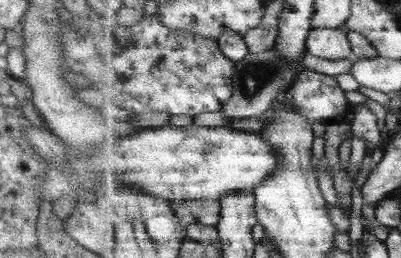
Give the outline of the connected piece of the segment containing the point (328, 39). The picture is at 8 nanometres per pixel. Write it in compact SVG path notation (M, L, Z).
M337 28L314 29L309 35L309 53L325 59L352 59L355 50L346 32Z

